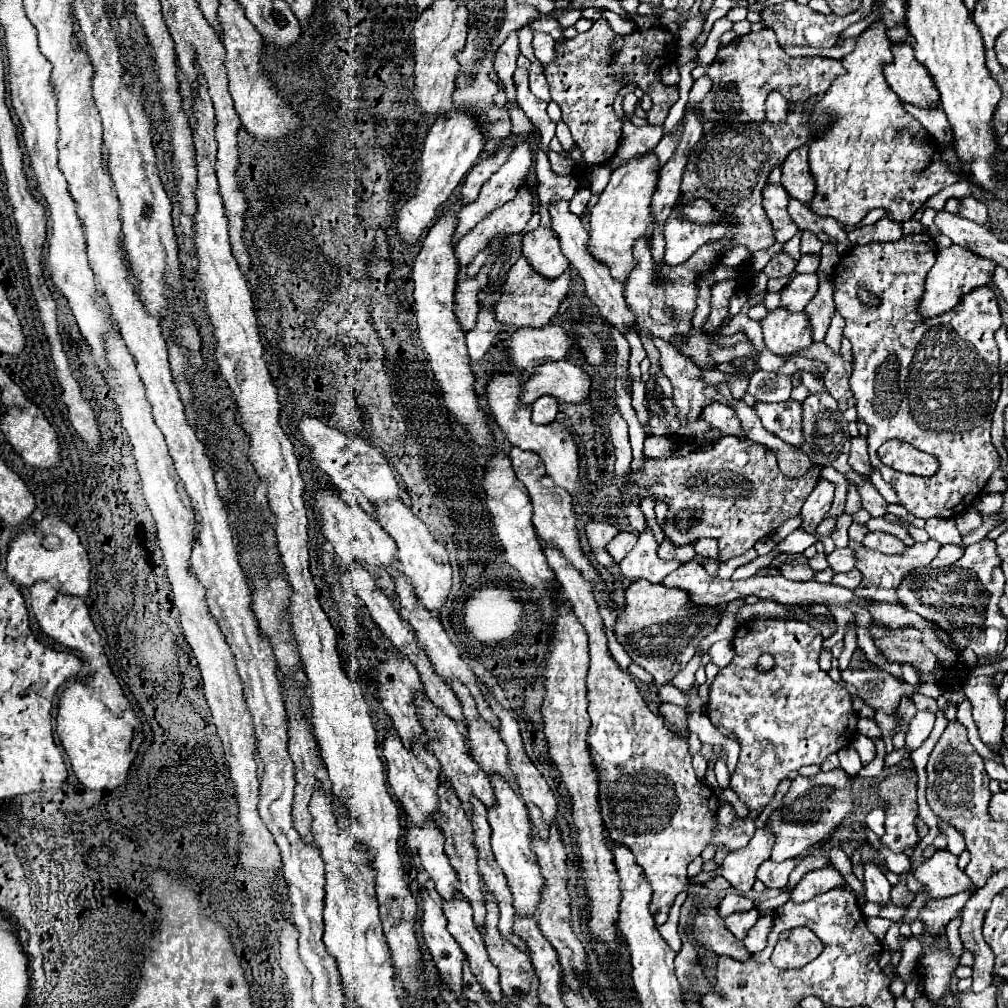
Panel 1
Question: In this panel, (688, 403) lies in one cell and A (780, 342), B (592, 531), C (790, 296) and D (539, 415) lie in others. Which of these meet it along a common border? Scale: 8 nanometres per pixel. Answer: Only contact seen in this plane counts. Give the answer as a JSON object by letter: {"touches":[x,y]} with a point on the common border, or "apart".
{"A":"apart","B":"apart","C":"apart","D":"apart"}

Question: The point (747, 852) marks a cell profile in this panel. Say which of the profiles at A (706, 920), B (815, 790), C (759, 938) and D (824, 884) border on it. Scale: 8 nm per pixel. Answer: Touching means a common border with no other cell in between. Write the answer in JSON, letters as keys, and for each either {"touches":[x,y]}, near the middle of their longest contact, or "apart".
{"A":"apart","B":{"touches":[774,840]},"C":"apart","D":"apart"}

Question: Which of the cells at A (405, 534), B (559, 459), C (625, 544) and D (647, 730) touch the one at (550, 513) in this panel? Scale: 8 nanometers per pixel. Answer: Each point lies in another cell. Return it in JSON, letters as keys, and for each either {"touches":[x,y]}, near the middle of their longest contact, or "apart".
{"A":"apart","B":{"touches":[544,467]},"C":"apart","D":{"touches":[569,562]}}

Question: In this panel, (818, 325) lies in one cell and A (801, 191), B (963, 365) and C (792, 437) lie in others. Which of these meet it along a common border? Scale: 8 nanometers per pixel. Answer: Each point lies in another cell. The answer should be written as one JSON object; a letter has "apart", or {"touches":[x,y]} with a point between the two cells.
{"A":"apart","B":{"touches":[833,293]},"C":"apart"}

